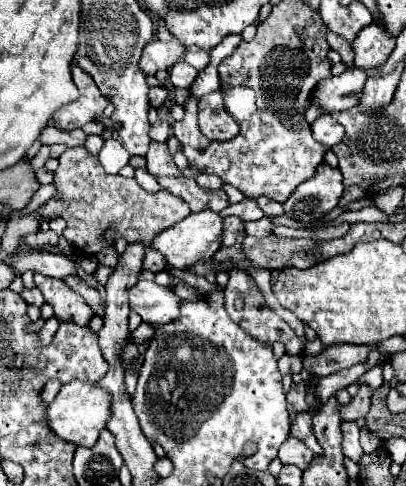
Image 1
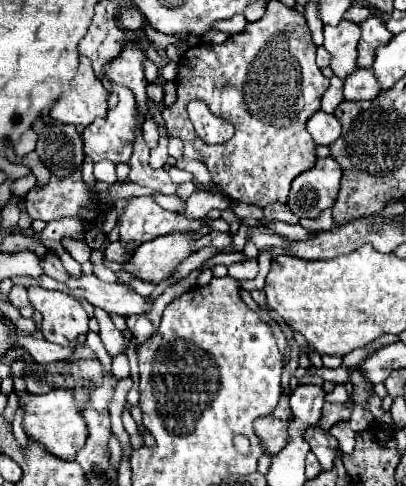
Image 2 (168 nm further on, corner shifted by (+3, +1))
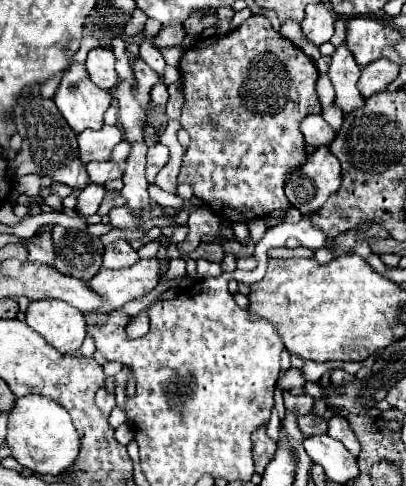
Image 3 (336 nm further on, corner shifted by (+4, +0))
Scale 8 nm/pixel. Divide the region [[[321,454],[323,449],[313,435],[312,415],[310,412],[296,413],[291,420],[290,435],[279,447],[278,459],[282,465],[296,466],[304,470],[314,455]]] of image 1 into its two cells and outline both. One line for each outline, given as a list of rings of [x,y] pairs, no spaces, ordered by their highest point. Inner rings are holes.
[[[299,412],[294,415],[290,424],[290,434],[300,439],[314,455],[323,454],[323,449],[313,435],[312,415],[310,412]]]
[[[291,434],[278,451],[278,459],[282,465],[296,466],[302,470],[309,466],[313,456],[314,453],[300,439],[296,439]]]

